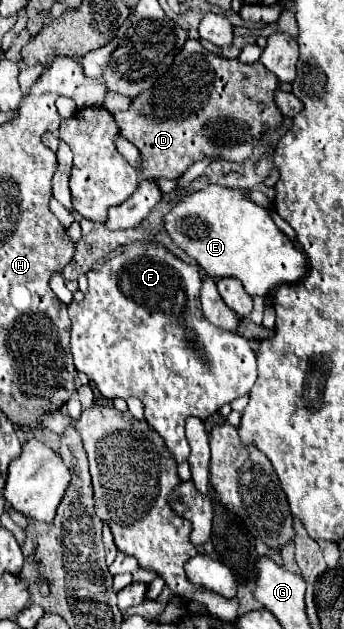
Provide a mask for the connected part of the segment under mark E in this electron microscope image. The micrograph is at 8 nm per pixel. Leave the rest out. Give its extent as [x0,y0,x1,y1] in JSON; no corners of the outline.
[163,184,307,296]

